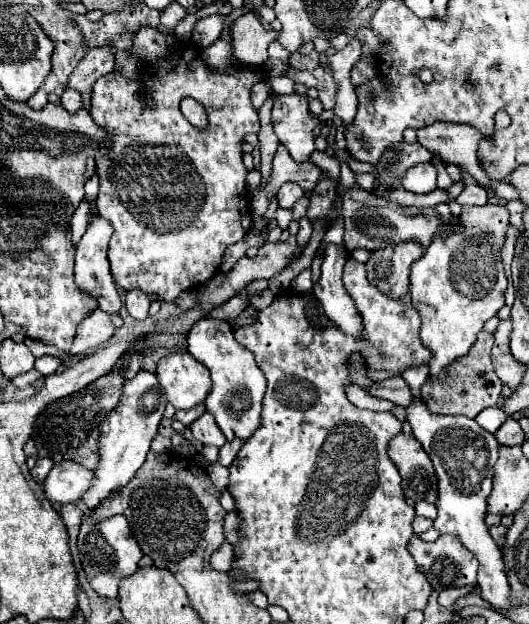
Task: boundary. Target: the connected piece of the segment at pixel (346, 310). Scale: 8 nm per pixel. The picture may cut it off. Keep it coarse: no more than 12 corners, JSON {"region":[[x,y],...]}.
{"region":[[327,244],[313,286],[327,318],[347,336],[363,320],[341,274],[347,252]]}

